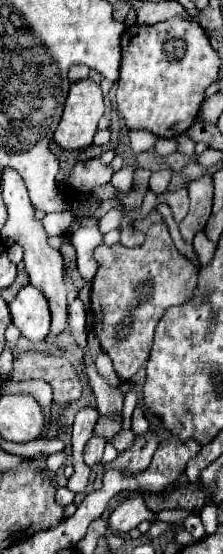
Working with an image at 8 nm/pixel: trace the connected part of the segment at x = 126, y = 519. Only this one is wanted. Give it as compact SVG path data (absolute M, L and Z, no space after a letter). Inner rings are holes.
M141 493L123 501L111 515L109 515L109 529L127 533L129 529L137 527L141 521L153 521L153 513L145 507Z

